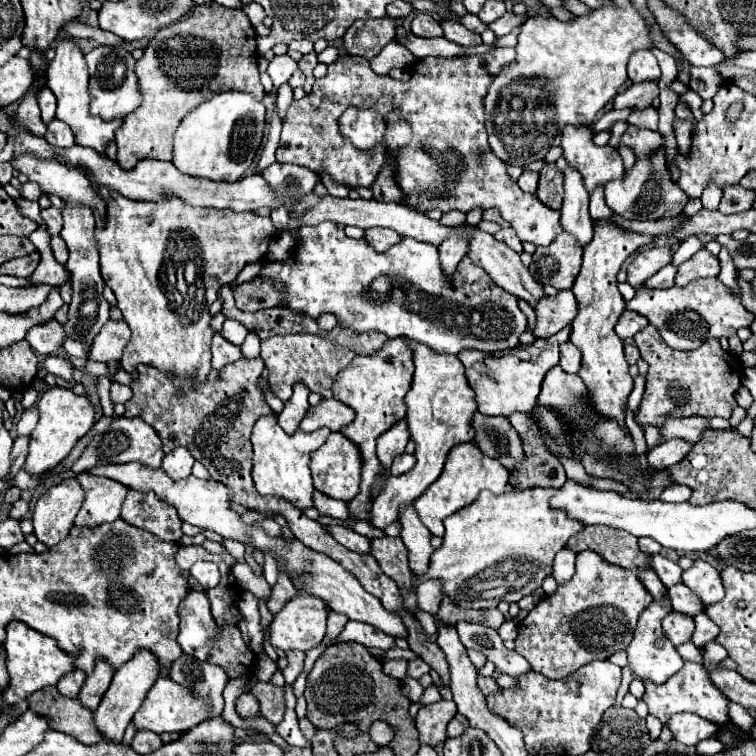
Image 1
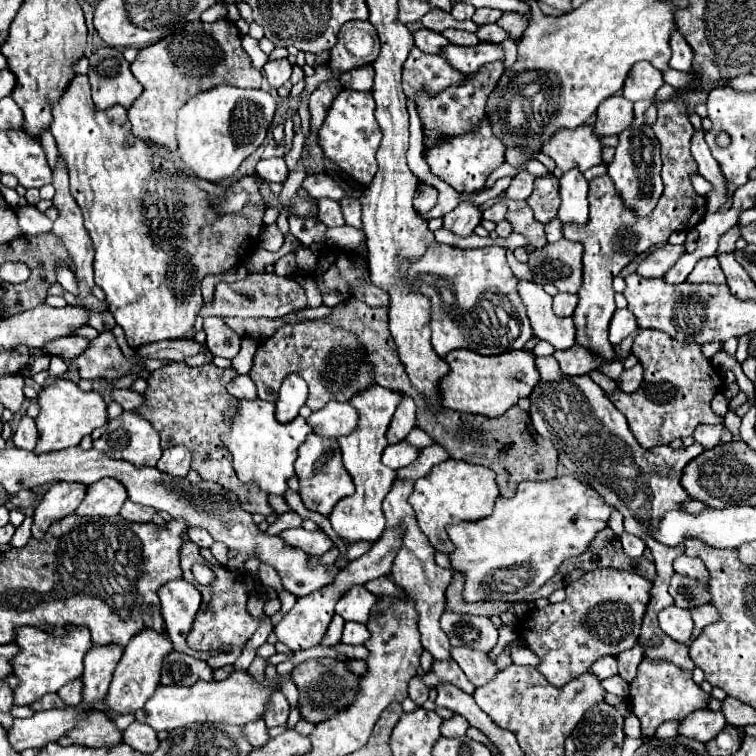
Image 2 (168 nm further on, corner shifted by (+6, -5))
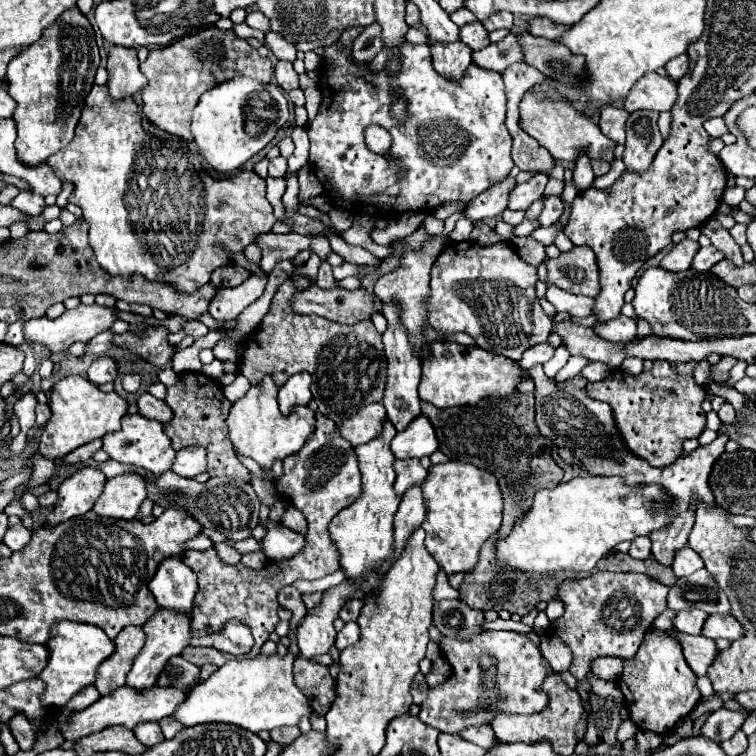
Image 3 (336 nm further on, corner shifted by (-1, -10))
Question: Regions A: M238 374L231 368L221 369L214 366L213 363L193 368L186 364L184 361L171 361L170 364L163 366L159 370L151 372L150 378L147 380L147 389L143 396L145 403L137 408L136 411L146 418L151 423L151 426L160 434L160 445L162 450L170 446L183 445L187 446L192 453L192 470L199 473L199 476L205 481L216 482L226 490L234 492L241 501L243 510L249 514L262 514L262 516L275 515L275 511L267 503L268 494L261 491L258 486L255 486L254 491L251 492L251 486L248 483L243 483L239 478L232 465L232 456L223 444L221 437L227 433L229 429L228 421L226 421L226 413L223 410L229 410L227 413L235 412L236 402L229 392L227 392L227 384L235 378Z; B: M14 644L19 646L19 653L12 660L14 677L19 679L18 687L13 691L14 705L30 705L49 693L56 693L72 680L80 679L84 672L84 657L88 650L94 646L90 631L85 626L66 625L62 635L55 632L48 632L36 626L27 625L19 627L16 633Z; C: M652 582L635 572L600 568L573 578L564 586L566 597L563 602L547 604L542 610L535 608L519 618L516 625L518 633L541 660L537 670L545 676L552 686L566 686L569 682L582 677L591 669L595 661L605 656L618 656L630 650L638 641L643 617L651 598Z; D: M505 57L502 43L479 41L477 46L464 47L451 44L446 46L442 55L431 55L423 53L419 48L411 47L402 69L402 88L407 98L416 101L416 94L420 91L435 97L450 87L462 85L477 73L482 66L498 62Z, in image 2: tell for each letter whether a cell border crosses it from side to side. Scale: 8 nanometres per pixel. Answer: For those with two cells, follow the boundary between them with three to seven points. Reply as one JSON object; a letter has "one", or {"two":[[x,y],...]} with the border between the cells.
{"A":"one","B":"one","C":"one","D":{"two":[[442,54],[455,67],[472,74]]}}

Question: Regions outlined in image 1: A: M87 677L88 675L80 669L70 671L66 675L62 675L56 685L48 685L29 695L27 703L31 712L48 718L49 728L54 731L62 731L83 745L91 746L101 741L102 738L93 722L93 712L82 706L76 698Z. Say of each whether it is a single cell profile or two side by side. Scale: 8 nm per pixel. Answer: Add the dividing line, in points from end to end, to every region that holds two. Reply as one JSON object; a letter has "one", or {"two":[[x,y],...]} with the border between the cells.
{"A":{"two":[[56,685],[56,688],[66,696],[76,698]]}}

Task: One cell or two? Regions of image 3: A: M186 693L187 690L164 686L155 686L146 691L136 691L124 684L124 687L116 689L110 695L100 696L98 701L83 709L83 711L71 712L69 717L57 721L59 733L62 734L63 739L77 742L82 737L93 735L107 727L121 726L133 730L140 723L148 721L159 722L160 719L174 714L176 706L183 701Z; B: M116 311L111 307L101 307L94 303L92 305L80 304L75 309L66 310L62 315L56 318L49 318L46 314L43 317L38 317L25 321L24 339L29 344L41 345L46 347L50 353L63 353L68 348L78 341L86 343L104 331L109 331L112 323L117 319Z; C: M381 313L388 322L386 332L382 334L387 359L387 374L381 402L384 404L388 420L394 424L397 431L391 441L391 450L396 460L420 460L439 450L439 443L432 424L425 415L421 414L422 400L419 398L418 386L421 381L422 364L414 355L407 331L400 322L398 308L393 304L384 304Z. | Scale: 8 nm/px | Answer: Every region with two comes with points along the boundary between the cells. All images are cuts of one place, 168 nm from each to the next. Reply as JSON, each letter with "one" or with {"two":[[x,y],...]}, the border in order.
{"A":"one","B":"one","C":{"two":[[421,414],[405,429],[397,432]]}}

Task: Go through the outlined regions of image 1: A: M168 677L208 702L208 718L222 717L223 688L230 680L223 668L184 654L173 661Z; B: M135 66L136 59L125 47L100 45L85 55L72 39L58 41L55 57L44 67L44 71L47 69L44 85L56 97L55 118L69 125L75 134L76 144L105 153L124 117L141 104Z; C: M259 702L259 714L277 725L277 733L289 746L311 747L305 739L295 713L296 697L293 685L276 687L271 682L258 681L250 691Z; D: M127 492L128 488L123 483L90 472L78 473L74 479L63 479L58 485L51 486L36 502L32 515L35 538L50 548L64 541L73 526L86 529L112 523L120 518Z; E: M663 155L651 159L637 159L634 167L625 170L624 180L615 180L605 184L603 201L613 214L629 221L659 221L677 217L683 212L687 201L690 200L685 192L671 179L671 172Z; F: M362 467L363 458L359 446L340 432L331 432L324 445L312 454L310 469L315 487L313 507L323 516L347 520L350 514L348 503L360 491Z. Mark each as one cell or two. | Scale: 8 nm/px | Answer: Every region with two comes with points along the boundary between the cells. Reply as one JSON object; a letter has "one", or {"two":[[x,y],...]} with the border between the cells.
{"A":"one","B":{"two":[[85,55],[84,58],[89,76],[87,82],[89,111],[105,121],[121,120]]},"C":{"two":[[284,688],[285,708],[283,718],[277,725]]},"D":{"two":[[76,478],[82,488],[83,499],[73,519],[74,525]]},"E":"one","F":{"two":[[315,490],[319,490],[333,498],[344,500],[347,503]]}}

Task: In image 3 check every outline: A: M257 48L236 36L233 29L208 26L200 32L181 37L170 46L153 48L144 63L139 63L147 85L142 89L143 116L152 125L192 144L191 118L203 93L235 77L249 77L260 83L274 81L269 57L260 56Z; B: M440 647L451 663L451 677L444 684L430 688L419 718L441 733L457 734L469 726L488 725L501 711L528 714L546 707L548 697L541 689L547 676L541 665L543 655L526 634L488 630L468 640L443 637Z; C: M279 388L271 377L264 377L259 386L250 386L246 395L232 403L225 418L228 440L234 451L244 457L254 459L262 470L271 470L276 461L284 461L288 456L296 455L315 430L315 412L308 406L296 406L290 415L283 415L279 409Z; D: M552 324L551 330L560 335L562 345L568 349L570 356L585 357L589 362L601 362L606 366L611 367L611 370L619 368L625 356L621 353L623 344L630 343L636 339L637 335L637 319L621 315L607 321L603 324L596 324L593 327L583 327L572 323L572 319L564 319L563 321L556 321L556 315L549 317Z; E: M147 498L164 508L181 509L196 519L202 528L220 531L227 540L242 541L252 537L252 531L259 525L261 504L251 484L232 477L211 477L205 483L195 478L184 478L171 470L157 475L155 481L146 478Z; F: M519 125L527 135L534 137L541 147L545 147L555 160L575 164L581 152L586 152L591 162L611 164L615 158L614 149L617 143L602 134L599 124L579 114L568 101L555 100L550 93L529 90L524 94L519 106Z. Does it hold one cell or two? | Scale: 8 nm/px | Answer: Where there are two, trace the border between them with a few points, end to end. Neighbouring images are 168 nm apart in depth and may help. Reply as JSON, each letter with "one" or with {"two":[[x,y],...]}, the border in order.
{"A":"one","B":"one","C":"one","D":{"two":[[593,327],[598,334],[607,340],[622,344]]},"E":"one","F":"one"}

